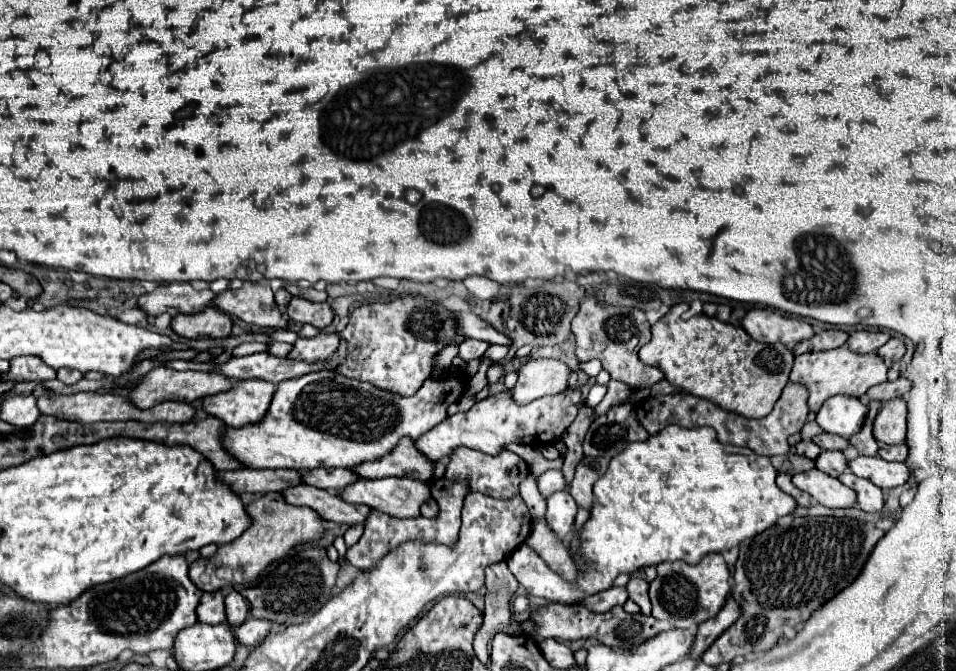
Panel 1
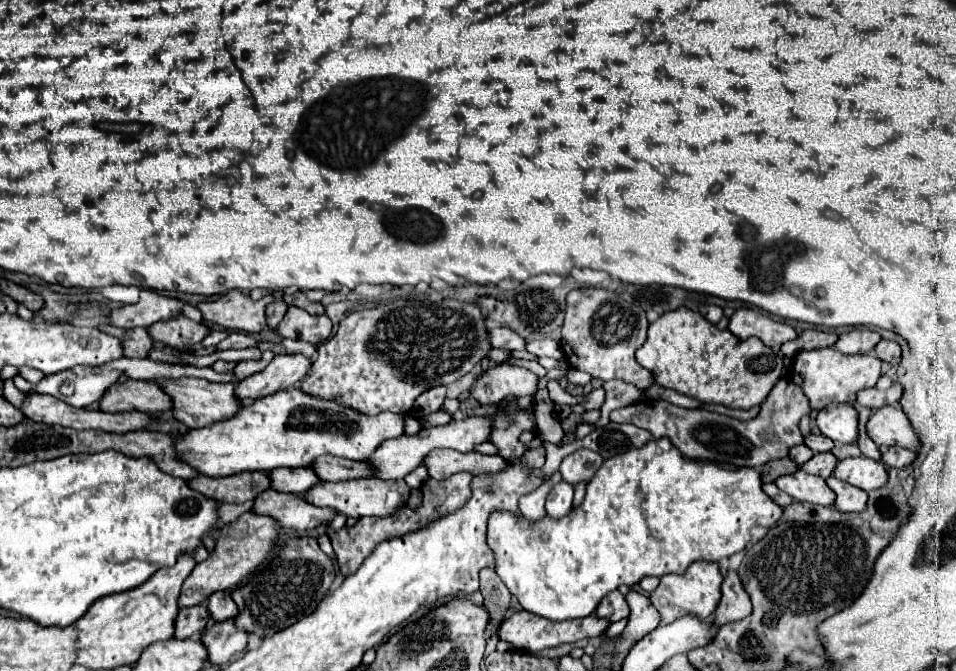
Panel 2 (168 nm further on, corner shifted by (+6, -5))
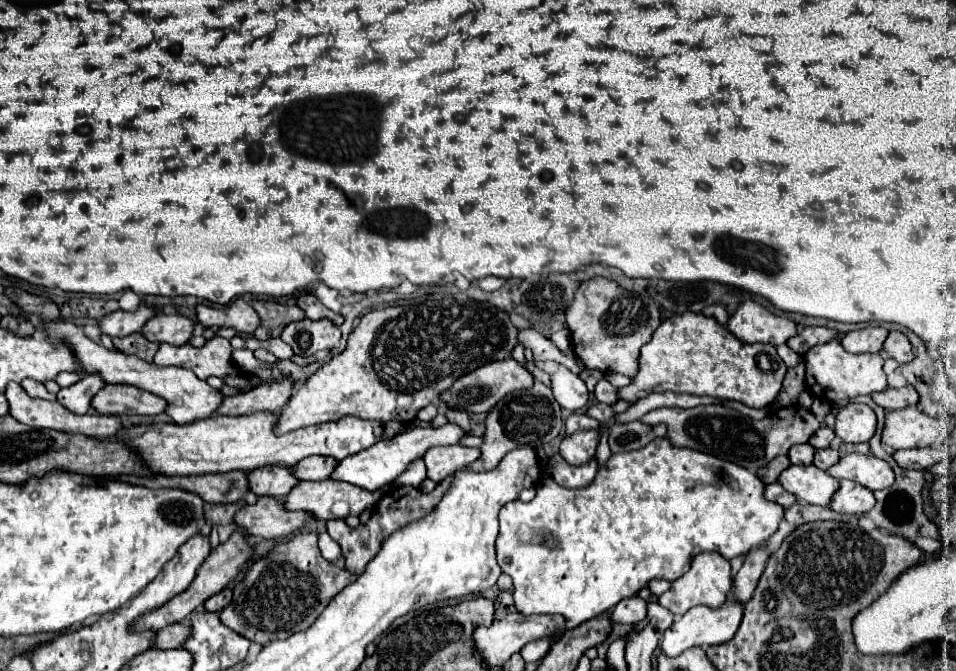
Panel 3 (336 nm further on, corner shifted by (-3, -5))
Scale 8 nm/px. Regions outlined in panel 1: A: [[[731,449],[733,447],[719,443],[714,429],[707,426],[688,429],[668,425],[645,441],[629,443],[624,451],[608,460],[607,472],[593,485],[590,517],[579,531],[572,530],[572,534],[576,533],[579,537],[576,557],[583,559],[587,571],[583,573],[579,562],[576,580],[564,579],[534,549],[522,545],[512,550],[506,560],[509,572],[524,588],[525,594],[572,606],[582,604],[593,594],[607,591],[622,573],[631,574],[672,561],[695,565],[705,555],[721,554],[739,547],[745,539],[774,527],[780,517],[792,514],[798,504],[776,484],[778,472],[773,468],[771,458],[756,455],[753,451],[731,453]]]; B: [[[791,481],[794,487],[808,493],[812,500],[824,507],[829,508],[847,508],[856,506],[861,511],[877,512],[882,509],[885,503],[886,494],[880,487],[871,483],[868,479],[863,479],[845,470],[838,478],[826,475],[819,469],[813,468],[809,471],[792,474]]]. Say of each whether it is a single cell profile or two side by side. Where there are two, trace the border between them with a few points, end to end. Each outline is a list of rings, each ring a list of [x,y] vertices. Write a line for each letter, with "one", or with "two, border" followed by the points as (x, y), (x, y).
A: one
B: two, border (838, 478), (855, 493), (856, 505)

